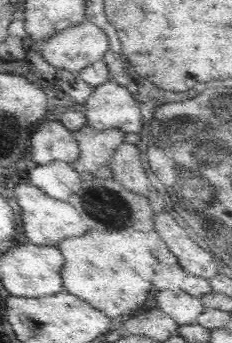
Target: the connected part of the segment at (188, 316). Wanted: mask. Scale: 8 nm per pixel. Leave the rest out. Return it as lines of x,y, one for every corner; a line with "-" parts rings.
165,289
163,291
159,291
156,293
157,297
157,305
161,307
161,311
163,311
166,315
169,315
178,325
189,325
195,324
197,317
203,313
204,306
200,303
199,298
192,297
187,293
183,293
183,291
169,291
169,289

